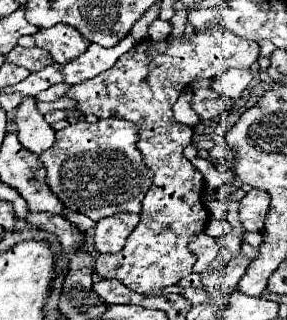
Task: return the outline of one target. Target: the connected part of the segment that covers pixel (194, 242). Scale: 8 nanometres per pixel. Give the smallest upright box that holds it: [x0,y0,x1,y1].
[189,233,219,273]

